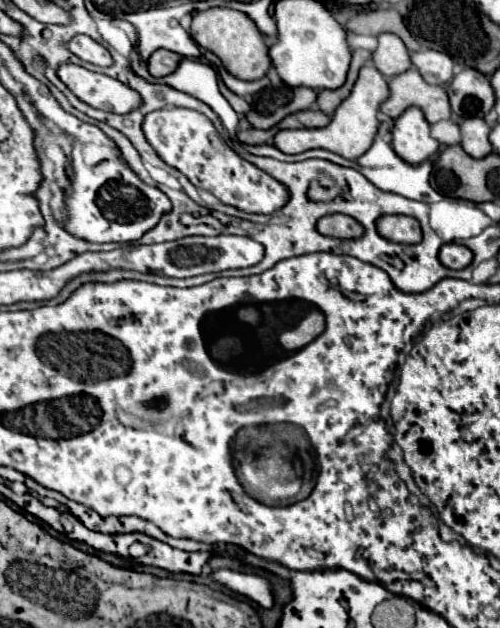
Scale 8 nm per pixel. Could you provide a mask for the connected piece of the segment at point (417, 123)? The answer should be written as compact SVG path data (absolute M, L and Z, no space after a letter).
M408 108L394 120L392 148L410 164L420 164L438 152L440 142L430 136L430 124L420 108Z

